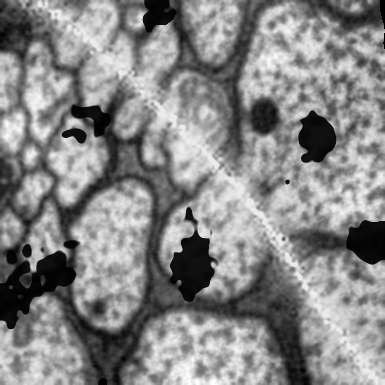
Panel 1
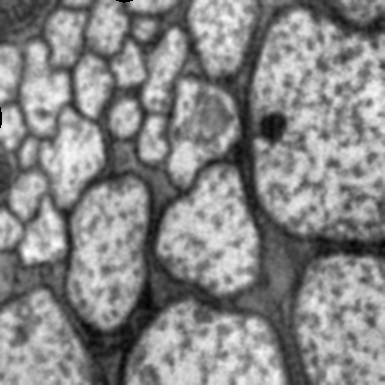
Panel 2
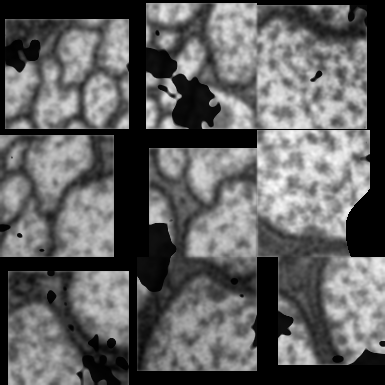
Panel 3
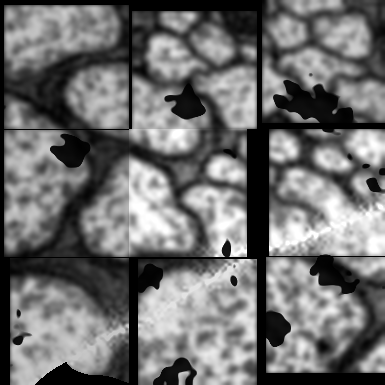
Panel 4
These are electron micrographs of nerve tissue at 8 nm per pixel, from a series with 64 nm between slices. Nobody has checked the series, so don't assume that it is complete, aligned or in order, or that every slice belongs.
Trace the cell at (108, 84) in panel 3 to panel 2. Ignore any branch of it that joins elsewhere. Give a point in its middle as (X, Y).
(93, 84)

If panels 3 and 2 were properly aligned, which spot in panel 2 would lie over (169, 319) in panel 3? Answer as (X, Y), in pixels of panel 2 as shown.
(152, 337)

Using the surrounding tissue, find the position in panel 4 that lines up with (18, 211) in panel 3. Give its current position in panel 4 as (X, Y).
(200, 51)

